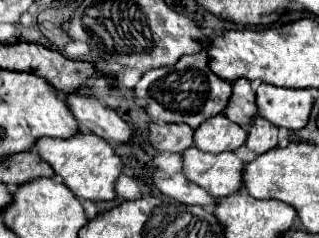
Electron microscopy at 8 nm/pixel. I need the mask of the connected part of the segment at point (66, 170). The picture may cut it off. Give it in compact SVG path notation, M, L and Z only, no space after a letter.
M75 135L71 139L39 139L35 143L37 155L47 161L55 175L65 179L65 185L81 199L89 201L113 201L115 181L123 173L123 161L113 153L113 147L97 135Z

